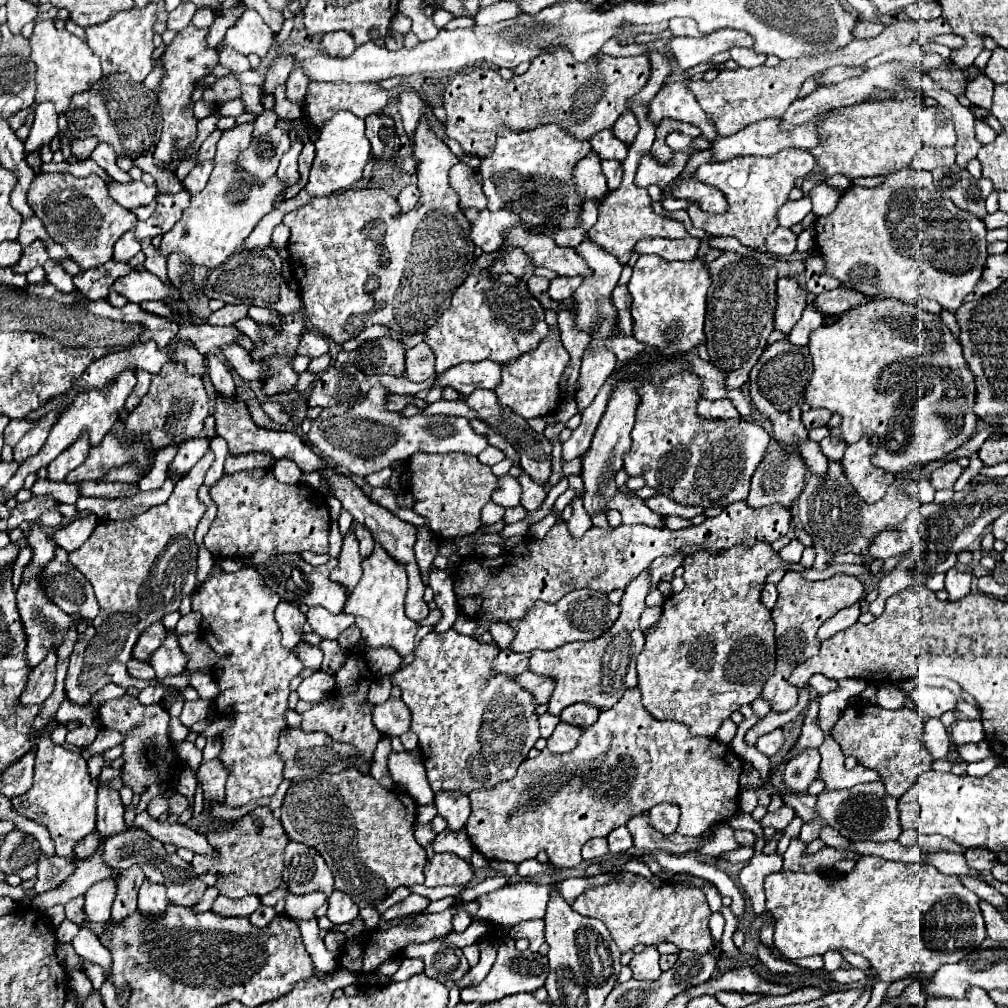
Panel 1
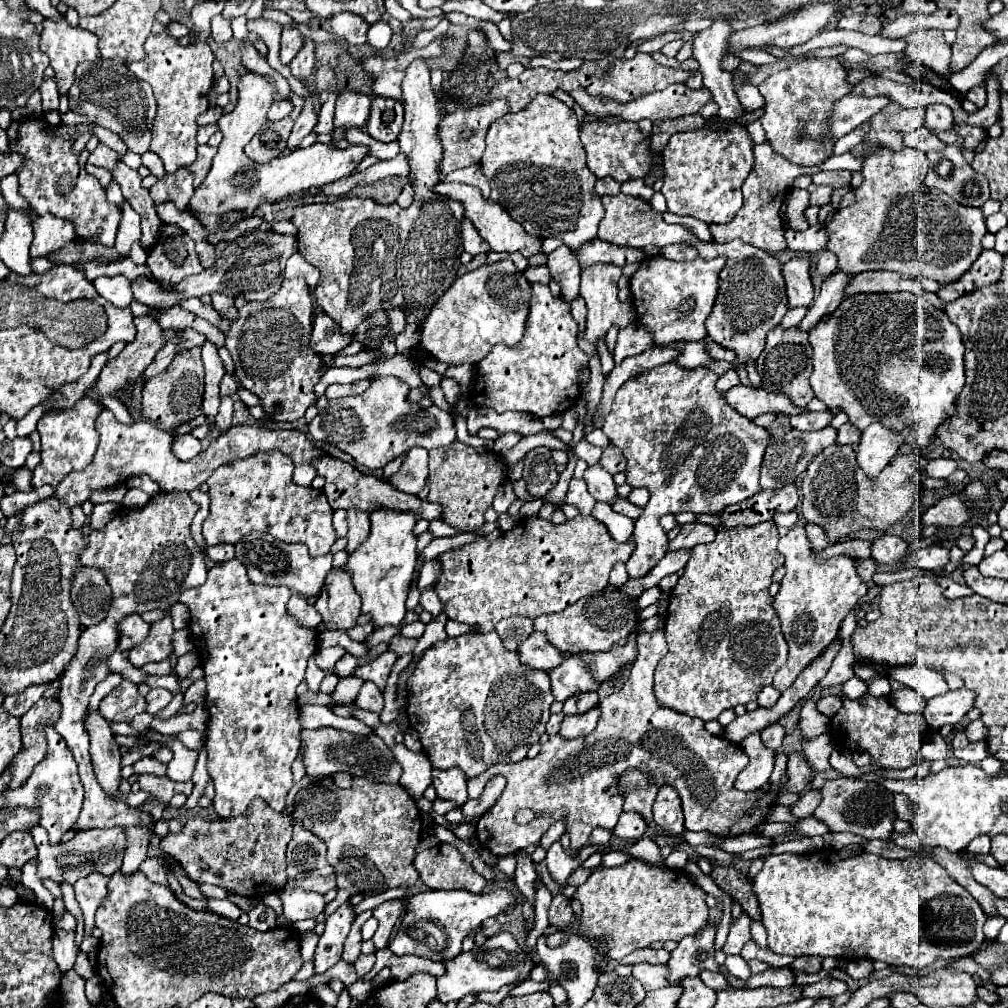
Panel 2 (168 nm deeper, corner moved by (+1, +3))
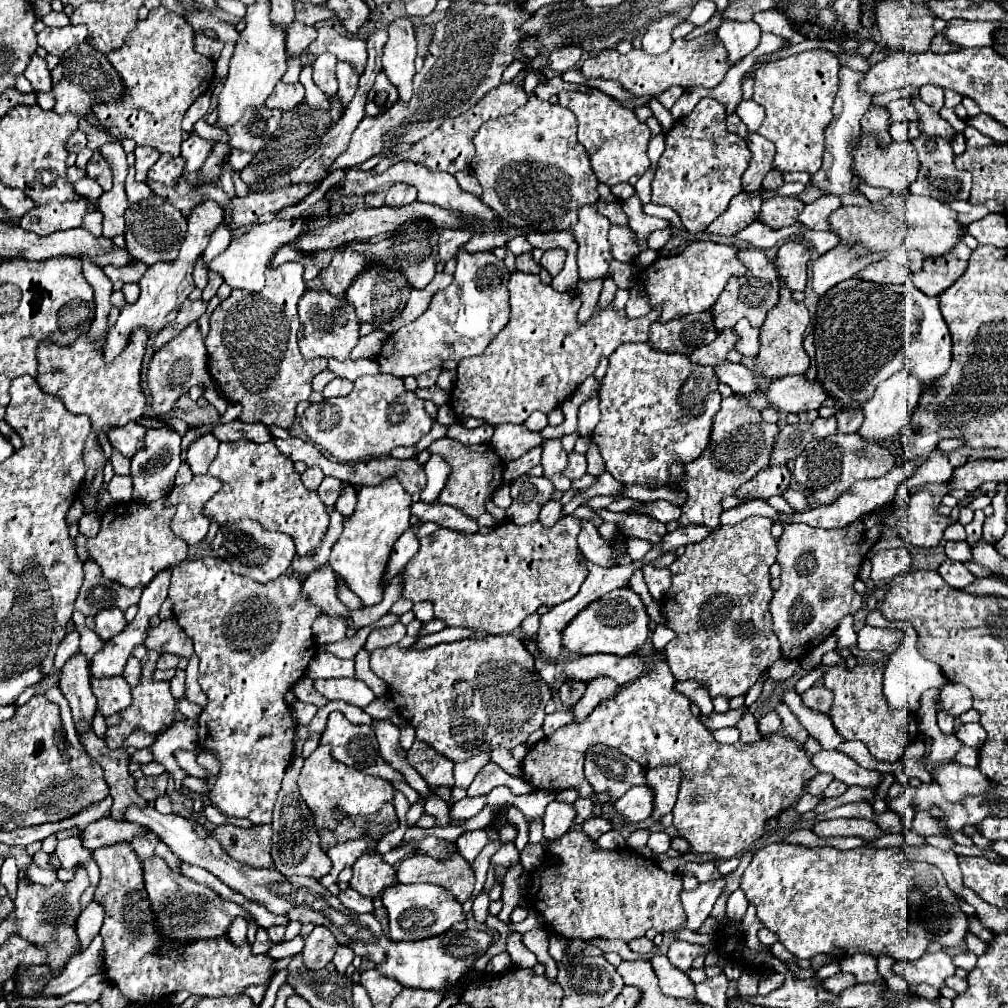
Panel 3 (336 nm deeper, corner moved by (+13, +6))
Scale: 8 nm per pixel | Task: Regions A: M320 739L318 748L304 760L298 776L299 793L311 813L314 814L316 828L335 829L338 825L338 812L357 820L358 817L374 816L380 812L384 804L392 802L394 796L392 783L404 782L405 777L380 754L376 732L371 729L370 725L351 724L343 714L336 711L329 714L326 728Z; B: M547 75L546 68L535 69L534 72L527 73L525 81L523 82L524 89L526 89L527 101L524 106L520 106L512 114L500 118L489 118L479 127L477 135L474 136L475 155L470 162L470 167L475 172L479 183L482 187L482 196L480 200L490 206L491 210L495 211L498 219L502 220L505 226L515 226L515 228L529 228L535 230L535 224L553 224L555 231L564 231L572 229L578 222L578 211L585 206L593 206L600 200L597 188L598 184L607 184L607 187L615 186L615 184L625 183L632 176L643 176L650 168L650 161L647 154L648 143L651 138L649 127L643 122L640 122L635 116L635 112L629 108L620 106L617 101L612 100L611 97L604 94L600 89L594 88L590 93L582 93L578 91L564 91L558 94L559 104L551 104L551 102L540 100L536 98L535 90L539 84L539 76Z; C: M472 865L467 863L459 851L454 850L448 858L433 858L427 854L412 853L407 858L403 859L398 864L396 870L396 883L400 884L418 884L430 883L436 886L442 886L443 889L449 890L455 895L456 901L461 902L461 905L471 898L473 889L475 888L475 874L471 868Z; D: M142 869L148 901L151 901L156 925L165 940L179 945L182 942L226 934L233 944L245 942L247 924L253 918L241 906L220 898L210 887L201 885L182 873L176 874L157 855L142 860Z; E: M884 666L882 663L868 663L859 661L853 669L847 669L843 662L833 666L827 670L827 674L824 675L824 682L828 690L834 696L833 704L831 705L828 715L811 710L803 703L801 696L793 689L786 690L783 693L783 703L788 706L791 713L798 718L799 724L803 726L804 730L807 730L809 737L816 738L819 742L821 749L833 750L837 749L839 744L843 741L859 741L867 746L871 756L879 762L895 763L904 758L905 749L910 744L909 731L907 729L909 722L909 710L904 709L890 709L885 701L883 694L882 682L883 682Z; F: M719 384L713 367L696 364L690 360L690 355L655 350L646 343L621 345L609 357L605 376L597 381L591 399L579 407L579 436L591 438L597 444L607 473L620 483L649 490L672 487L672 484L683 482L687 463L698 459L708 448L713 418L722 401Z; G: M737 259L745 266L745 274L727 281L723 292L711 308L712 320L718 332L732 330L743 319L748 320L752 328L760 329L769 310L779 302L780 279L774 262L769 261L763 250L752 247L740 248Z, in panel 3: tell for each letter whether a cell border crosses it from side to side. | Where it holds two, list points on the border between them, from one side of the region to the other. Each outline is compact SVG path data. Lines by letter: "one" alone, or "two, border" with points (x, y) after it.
A: two, border (319, 746), (327, 744), (330, 747), (330, 755), (336, 761), (391, 783)
B: two, border (558, 104), (566, 107), (576, 118), (576, 140), (584, 148), (590, 168), (599, 183)
C: one
D: two, border (247, 921), (242, 916), (236, 916), (228, 924), (226, 933)
E: two, border (828, 714), (832, 726), (844, 740)
F: two, border (602, 381), (598, 392), (599, 418), (590, 437)
G: one

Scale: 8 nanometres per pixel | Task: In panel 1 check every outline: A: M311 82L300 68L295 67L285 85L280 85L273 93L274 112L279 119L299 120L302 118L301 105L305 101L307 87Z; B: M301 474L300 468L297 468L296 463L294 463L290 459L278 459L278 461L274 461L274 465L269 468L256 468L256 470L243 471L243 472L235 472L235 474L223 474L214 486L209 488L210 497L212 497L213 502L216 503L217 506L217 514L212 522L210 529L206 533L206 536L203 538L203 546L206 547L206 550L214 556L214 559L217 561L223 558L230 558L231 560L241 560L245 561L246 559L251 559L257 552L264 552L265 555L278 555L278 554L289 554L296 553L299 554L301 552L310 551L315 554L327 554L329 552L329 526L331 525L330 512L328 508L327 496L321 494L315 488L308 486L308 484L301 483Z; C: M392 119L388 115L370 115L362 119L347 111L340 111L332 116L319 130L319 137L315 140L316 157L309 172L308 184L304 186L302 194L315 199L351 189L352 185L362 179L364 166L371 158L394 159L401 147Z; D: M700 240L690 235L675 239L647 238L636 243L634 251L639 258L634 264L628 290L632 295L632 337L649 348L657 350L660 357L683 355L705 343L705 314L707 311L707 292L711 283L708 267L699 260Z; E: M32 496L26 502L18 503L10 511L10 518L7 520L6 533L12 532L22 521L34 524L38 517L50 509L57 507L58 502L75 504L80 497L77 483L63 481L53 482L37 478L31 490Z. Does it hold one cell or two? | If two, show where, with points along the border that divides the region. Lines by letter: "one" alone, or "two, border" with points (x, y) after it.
A: two, border (285, 85), (285, 96), (294, 104), (300, 105)
B: two, border (271, 469), (271, 473), (279, 481), (284, 483), (300, 483)
C: two, border (365, 119), (364, 133), (370, 144), (369, 153), (371, 157)
D: two, border (640, 255), (642, 253), (652, 253), (667, 261), (696, 258)
E: two, border (33, 495), (51, 495), (58, 501)

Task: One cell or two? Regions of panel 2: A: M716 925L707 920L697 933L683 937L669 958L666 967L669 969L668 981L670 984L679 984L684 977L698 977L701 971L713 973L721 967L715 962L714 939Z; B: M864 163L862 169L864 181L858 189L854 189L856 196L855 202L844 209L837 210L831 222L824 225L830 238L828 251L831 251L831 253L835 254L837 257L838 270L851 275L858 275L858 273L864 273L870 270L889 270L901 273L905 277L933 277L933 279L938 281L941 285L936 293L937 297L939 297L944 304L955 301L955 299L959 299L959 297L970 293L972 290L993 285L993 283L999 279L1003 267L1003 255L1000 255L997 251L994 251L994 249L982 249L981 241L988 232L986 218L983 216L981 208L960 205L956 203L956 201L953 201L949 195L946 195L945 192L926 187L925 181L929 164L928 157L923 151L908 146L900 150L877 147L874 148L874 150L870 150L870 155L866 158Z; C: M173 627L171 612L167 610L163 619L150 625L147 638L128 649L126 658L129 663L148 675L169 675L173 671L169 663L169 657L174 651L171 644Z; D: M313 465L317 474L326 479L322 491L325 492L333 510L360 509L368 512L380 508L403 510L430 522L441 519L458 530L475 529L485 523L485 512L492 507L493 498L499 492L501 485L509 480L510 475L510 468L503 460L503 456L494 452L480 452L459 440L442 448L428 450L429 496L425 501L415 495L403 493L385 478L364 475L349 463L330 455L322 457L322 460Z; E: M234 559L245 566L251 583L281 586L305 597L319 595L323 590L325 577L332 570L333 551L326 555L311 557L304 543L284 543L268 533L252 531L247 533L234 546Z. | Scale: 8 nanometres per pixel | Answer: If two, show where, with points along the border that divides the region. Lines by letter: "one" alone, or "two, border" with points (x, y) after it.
A: one
B: two, border (982, 249), (968, 269), (955, 280), (941, 285)
C: two, border (168, 658), (147, 662), (142, 668)
D: two, border (428, 500), (436, 501), (442, 507), (442, 519)
E: one

